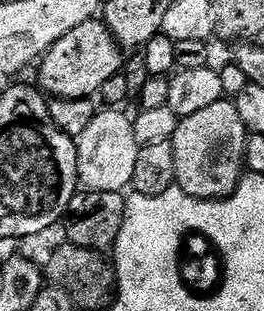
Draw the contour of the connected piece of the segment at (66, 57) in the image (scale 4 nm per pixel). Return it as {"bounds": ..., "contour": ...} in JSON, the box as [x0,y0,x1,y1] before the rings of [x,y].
{"bounds":[38,19,125,99],"contour":[[[95,19],[75,27],[50,47],[38,65],[38,85],[49,98],[92,99],[99,94],[106,79],[114,79],[114,75],[122,72],[125,60],[125,50],[120,48],[107,25],[103,20]]]}

